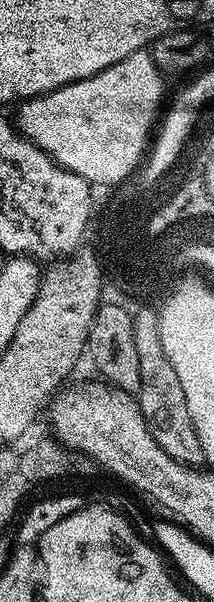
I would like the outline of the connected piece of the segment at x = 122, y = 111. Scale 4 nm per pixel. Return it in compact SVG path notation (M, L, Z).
M149 51L133 52L128 54L128 58L108 66L108 70L100 70L100 74L92 78L72 82L43 96L35 96L33 100L21 101L16 108L16 127L37 148L47 152L60 167L72 170L72 174L80 174L80 178L89 180L91 185L118 186L138 167L135 163L138 152L151 139L150 127L162 104L162 80L164 74L156 66Z

